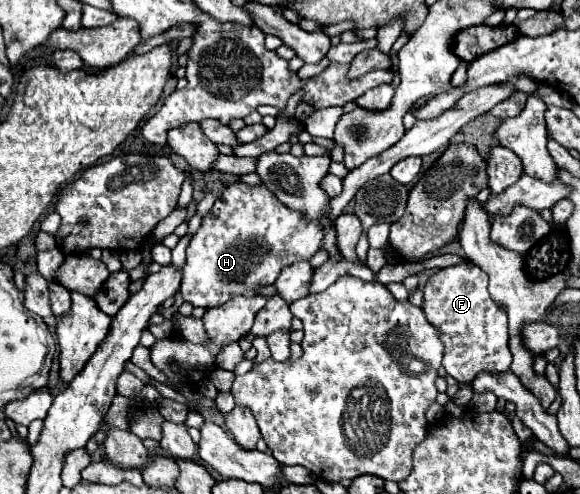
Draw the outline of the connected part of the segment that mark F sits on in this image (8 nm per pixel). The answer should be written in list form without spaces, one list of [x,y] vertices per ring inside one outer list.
[[[462,262],[442,268],[430,276],[424,288],[426,318],[442,330],[444,338],[444,368],[458,382],[472,382],[480,372],[508,372],[512,352],[508,348],[508,324],[502,306],[488,292],[488,276],[476,264]]]

